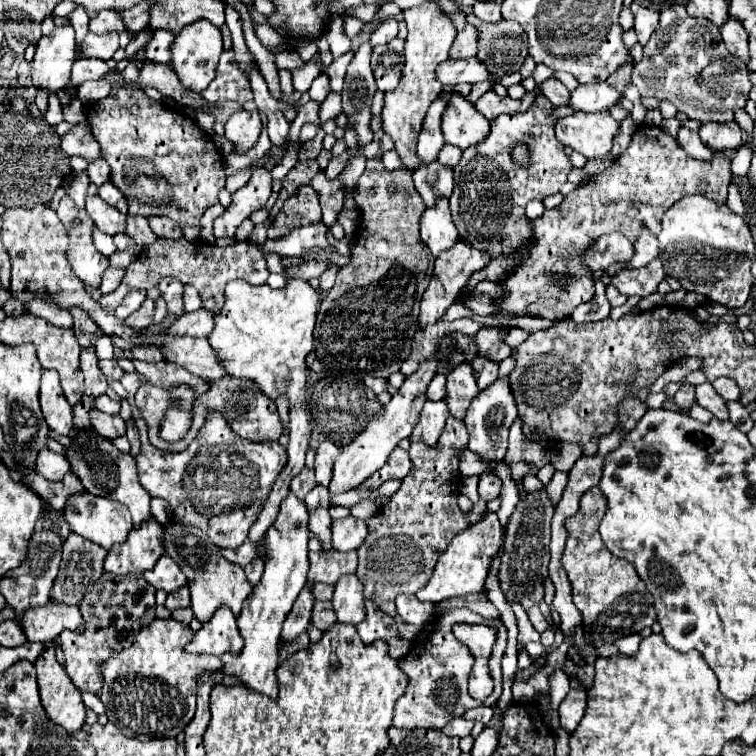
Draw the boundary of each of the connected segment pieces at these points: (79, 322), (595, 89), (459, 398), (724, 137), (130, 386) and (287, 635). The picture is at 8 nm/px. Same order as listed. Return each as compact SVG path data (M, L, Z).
M70 309L70 313L74 315L74 333L80 341L82 347L94 345L96 339L100 339L104 333L98 329L98 325L94 325L94 321L90 321L90 317L86 317L86 313L82 313L82 309Z
M592 83L592 85L578 85L570 93L570 107L574 111L586 111L586 113L596 113L596 111L606 111L608 107L620 103L622 95L612 89L608 83Z
M462 363L456 369L452 369L452 373L446 375L446 387L448 387L446 399L450 415L456 419L464 419L470 401L480 391L476 379L472 377L472 367L468 363Z
M736 121L728 123L706 123L700 127L700 139L714 151L738 149L742 145L742 129Z
M138 371L124 373L124 375L122 375L120 383L122 383L122 387L124 387L126 393L128 393L128 401L134 399L134 393L136 393L136 389L142 385L142 381L144 381L144 377L142 377Z
M312 581L306 583L306 589L302 589L298 599L294 601L294 607L288 613L284 627L282 627L282 643L294 641L310 625L310 611L314 605L314 597L310 593L310 587L312 587Z

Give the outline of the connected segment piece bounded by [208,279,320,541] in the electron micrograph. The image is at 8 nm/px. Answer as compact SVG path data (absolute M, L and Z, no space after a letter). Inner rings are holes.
M290 279L286 281L286 285L282 289L270 289L268 285L250 285L248 281L230 281L226 285L226 303L222 307L222 311L216 315L216 327L214 331L208 335L210 345L214 347L214 351L222 357L224 361L224 369L228 375L234 377L248 377L252 379L270 399L276 399L278 395L288 395L290 397L290 427L288 427L288 435L290 435L290 443L288 443L288 463L282 469L282 473L278 475L278 481L274 483L266 505L262 509L262 513L258 515L256 523L250 529L250 537L256 541L260 539L266 529L272 525L274 517L278 515L278 507L280 501L288 495L290 491L290 481L294 475L300 473L300 469L304 467L304 457L306 457L306 449L308 449L308 437L310 437L310 413L306 411L306 355L312 351L312 331L316 325L316 315L318 315L318 305L320 305L320 297L318 291L310 285L308 279Z

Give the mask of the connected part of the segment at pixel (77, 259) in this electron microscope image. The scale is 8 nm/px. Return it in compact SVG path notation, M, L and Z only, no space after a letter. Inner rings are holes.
M68 195L60 199L56 213L64 223L64 227L68 229L70 243L66 257L72 271L82 283L98 287L102 273L108 267L108 257L98 253L92 245L92 231L94 231L92 217L86 213L86 209L78 209Z

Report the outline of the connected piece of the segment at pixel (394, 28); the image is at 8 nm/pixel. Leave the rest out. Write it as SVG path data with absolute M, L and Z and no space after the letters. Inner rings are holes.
M384 19L372 33L370 33L370 45L382 45L392 41L398 35L398 21L396 19Z

